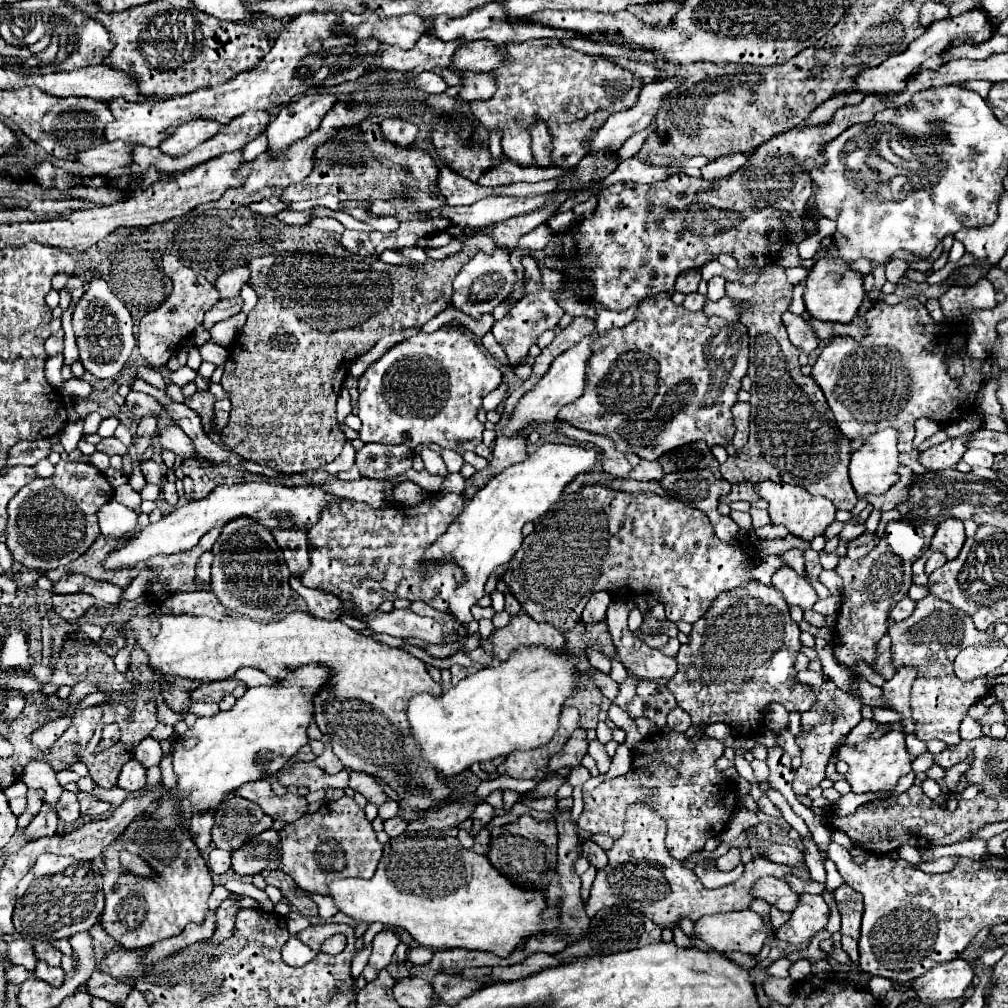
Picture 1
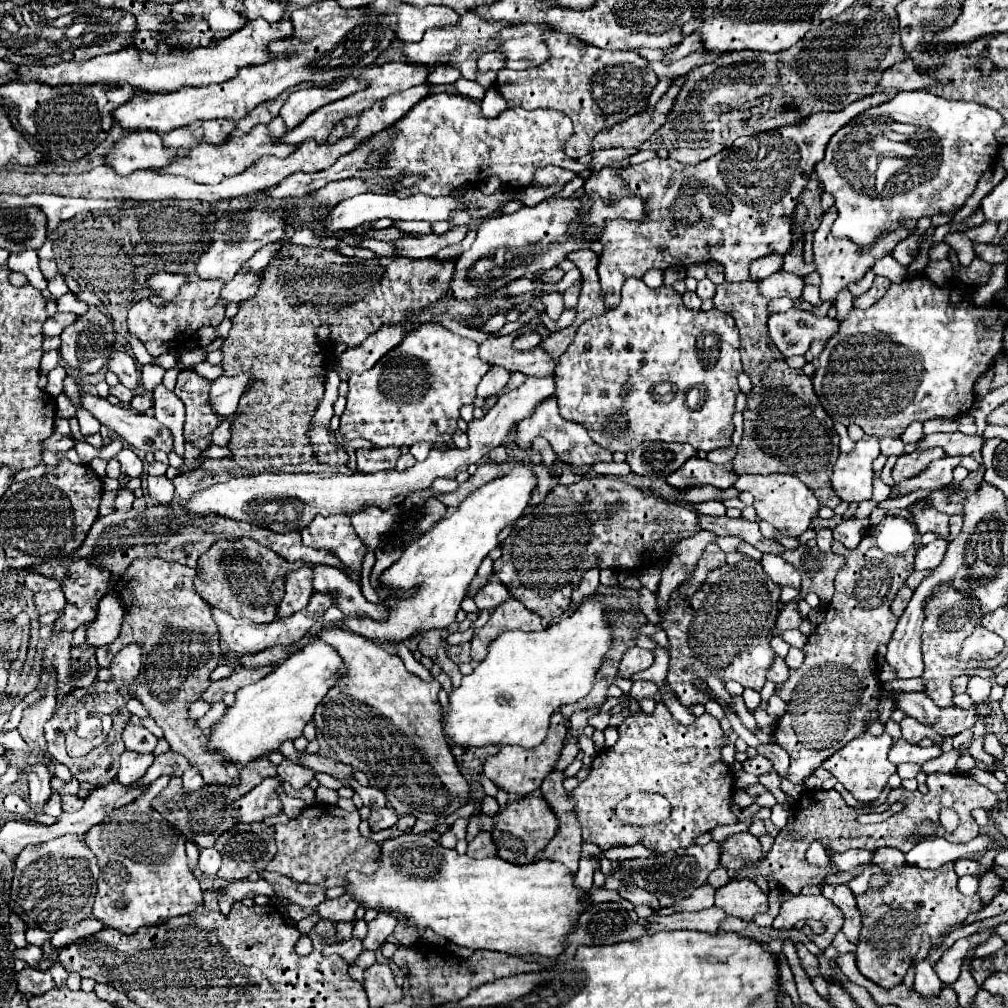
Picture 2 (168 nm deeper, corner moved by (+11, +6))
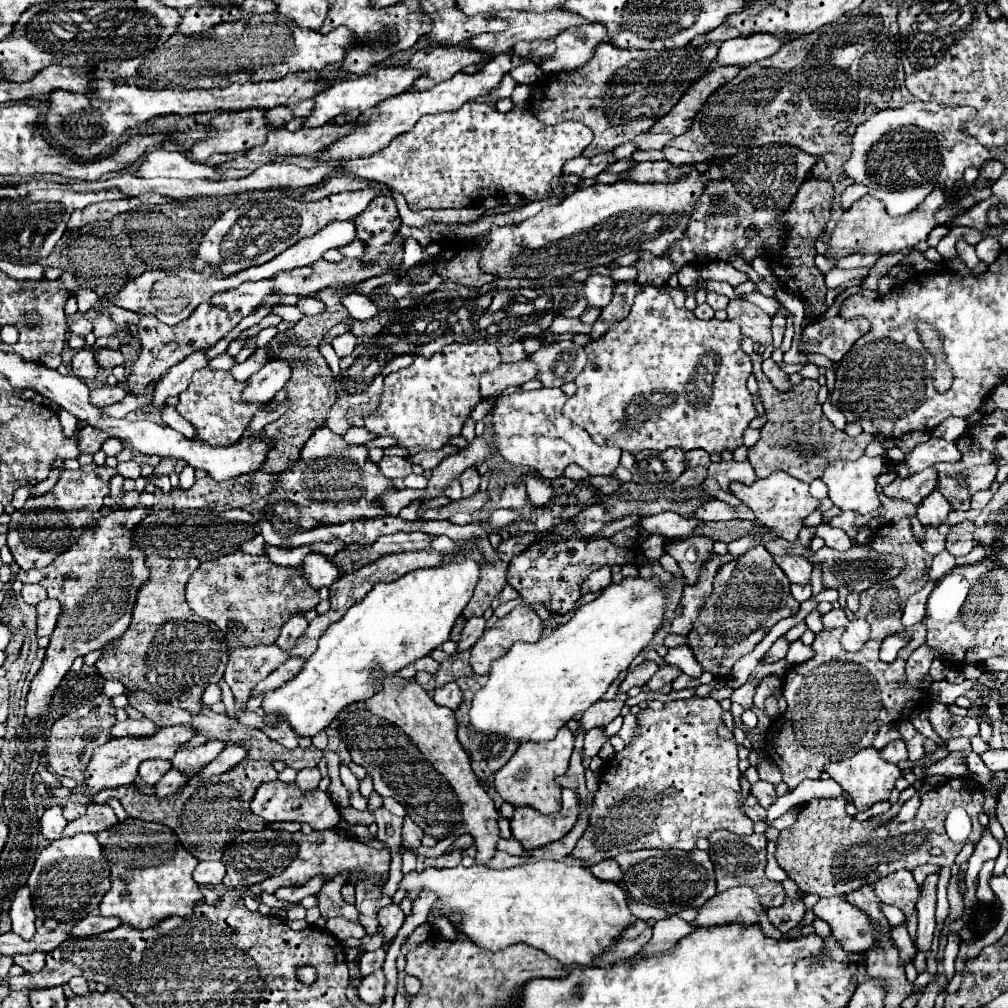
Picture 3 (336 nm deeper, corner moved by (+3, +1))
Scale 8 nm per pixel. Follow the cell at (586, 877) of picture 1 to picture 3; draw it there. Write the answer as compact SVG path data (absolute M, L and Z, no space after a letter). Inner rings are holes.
M603 860L595 866L591 866L591 874L599 880L605 880L605 882L619 882L621 880L621 870L619 870L617 862L613 862L613 860Z

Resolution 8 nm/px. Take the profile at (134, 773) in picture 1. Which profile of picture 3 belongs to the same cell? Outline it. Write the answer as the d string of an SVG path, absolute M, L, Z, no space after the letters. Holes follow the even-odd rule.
M145 760L141 762L139 766L139 778L145 782L145 784L155 784L161 780L161 776L169 770L169 760Z

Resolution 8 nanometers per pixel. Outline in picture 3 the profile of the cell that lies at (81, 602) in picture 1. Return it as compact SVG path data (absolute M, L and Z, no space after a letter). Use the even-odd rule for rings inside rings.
M47 598L37 604L37 636L47 636L53 632L59 612L61 612L59 600Z

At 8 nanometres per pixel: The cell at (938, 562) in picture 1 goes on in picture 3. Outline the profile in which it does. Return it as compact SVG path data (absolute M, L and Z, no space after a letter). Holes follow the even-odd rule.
M943 550L937 556L933 556L931 568L929 568L929 580L939 580L943 574L947 574L953 568L955 568L955 556L951 556L947 550Z

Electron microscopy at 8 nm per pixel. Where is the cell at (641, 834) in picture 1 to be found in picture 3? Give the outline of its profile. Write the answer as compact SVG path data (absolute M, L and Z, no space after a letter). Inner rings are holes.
M949 778L943 786L921 794L921 808L917 810L913 820L903 824L891 822L887 826L879 826L879 822L893 816L893 812L899 812L899 806L913 796L913 786L901 792L899 802L893 804L887 814L869 818L865 822L859 822L847 814L843 796L815 798L801 808L795 826L779 834L775 860L799 886L801 892L819 896L847 896L859 886L871 884L901 868L913 870L921 864L953 866L964 844L955 844L949 840L950 844L947 846L948 836L943 822L949 808L963 806L971 816L973 832L969 836L969 844L975 846L985 830L985 826L977 820L977 816L985 812L985 792L979 784L969 780L971 778ZM931 848L941 848L941 856L931 856Z

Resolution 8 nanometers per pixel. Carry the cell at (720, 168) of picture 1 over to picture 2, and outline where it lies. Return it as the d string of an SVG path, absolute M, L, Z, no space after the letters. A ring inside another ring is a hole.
M715 143L715 145L709 145L705 149L671 149L669 151L669 157L679 161L679 163L689 163L689 165L697 165L709 157L713 157L715 153L719 153L723 149L723 145Z

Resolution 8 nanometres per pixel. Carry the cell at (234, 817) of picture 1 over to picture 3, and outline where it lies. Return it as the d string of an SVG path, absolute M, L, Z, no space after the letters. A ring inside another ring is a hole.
M281 780L261 784L253 800L250 803L253 814L260 816L267 822L307 822L313 830L325 830L335 828L339 824L339 808L331 802L327 792L313 790L313 792L301 792L295 784L285 784ZM273 798L277 798L277 804L273 804Z

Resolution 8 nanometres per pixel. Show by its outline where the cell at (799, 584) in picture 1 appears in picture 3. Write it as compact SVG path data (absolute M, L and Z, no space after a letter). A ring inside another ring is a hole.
M775 556L775 564L785 572L791 584L809 584L813 566L807 562L805 556Z

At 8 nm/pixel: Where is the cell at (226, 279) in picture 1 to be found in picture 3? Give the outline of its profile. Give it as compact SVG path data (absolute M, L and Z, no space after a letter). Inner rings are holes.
M375 186L361 192L341 192L317 202L299 202L277 192L267 192L265 200L247 202L235 210L223 212L215 220L215 224L203 236L197 258L193 262L193 270L203 272L205 266L213 266L219 268L219 272L223 272L225 276L231 276L251 266L261 266L263 262L269 262L301 238L313 236L317 230L321 230L321 226L333 220L355 218L381 190L383 186Z

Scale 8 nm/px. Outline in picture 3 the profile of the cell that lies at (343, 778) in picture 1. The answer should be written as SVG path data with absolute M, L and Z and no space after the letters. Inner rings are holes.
M245 758L235 766L233 770L219 774L217 778L191 778L185 786L185 790L177 796L165 796L165 798L153 798L145 796L133 786L121 786L121 788L109 788L99 790L91 800L97 804L105 804L109 796L117 798L125 812L131 818L147 820L147 822L159 822L175 830L181 844L185 848L205 848L205 846L225 846L233 842L239 834L247 830L263 830L265 822L261 818L249 818L249 802L253 800L257 788L263 782L277 780L277 770L267 760L249 760Z

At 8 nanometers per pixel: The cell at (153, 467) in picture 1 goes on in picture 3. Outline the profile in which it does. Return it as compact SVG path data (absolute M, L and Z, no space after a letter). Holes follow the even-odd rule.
M129 460L129 462L119 462L117 464L117 474L121 474L123 478L139 478L141 476L141 466L135 462L135 460Z

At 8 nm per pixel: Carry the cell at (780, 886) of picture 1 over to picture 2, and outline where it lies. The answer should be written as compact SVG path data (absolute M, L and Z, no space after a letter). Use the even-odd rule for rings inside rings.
M735 879L715 891L715 907L723 909L729 917L751 921L755 913L769 909L767 895L751 879Z

